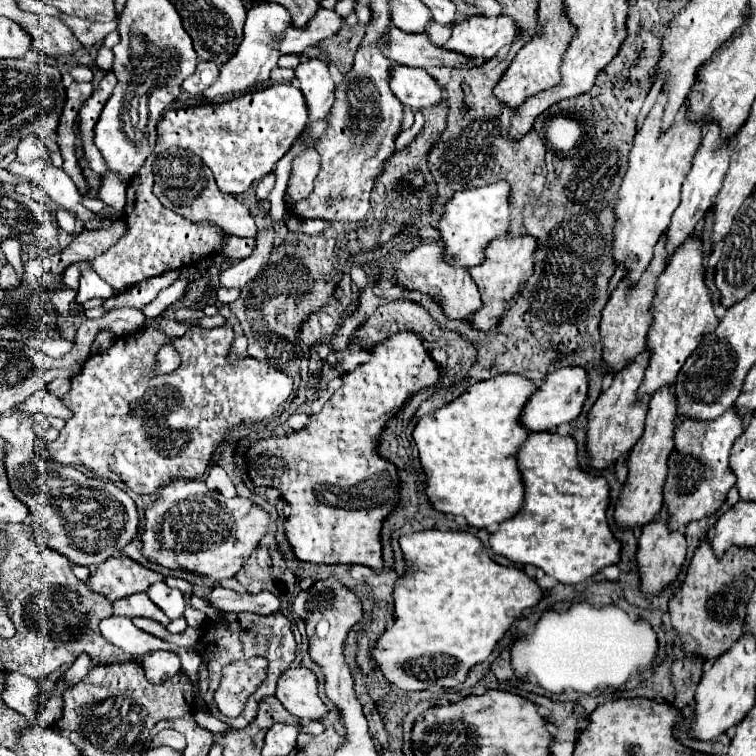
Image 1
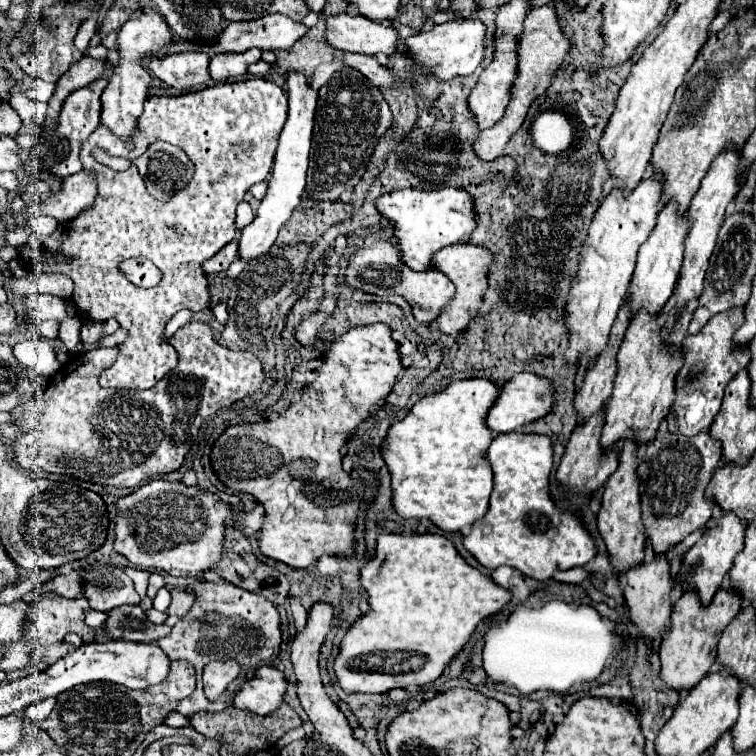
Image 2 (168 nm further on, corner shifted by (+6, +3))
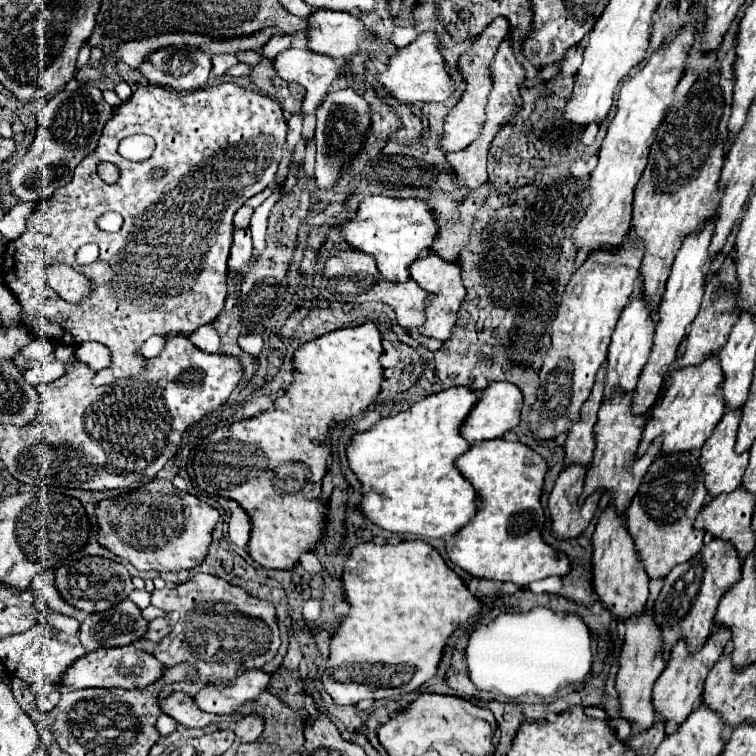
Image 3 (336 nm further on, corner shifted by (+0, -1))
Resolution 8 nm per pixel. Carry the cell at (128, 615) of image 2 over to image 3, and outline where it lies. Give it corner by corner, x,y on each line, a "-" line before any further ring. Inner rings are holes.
121,600
105,612
87,614
79,626
79,640
87,652
133,644
143,636
147,622
131,600

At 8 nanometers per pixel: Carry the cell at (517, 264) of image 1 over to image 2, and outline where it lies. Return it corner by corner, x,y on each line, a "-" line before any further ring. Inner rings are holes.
475,244
447,246
445,250
441,250
441,254
437,254
437,258
433,260
433,268
447,274
449,280
453,280
453,284
457,286
457,294
455,294
453,302
449,304
449,310
443,310
441,318
437,318
437,324
439,324
443,334
463,332
469,326
469,322
479,314
479,310
483,306
485,292
489,288
487,272
489,272
489,266
493,262
495,262
495,254
481,244
479,246
475,246

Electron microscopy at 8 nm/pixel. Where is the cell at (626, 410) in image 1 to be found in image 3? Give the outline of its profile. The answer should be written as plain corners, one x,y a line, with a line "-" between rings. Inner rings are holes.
571,466
571,470
563,470
549,494
549,514
551,514
551,534
557,540
569,540
583,534
589,526
601,492
595,492
585,500
583,506
577,504
577,498
583,490
583,478
587,468

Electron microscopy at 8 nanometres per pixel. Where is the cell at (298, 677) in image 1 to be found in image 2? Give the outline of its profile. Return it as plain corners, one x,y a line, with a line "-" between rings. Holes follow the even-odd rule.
261,666
255,678
245,682
235,694
233,706
267,716
285,702
287,688
289,680
281,670
277,670
275,666

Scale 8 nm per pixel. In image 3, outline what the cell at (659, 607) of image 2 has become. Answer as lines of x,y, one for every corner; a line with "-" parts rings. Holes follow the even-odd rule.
643,612
639,618
631,618
631,622
627,622
627,632
619,656
619,672
615,678
615,688
619,694
619,716
631,724
633,734
645,732
657,722
655,710
651,706
651,690
663,670
665,662
661,654
661,630
655,626
653,614

